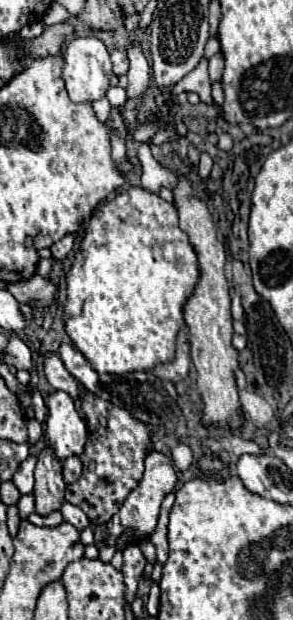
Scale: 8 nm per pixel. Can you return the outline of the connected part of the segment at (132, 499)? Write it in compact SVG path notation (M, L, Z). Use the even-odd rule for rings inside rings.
M151 452L147 458L145 458L145 474L143 474L143 480L139 482L139 486L127 496L127 500L123 502L119 515L116 514L111 518L107 527L107 545L114 545L121 535L122 530L133 530L137 538L149 538L155 530L155 524L157 524L157 518L159 518L159 506L163 502L163 498L173 492L177 484L177 474L171 466L171 460L165 456L165 454L159 454L159 452Z

